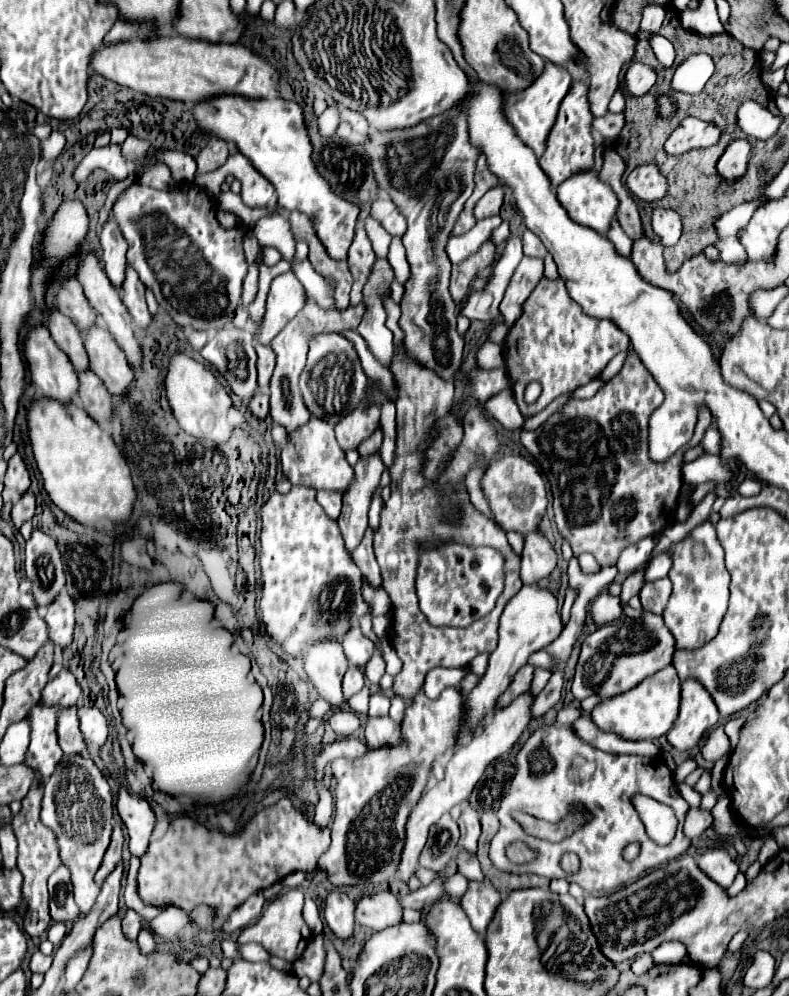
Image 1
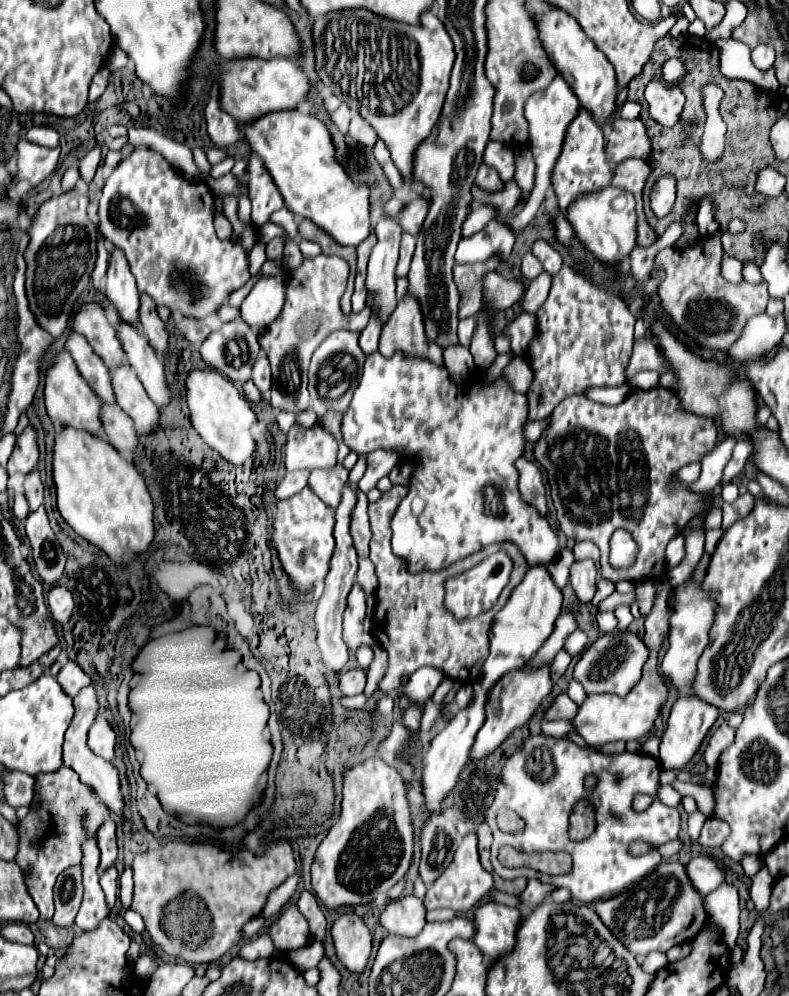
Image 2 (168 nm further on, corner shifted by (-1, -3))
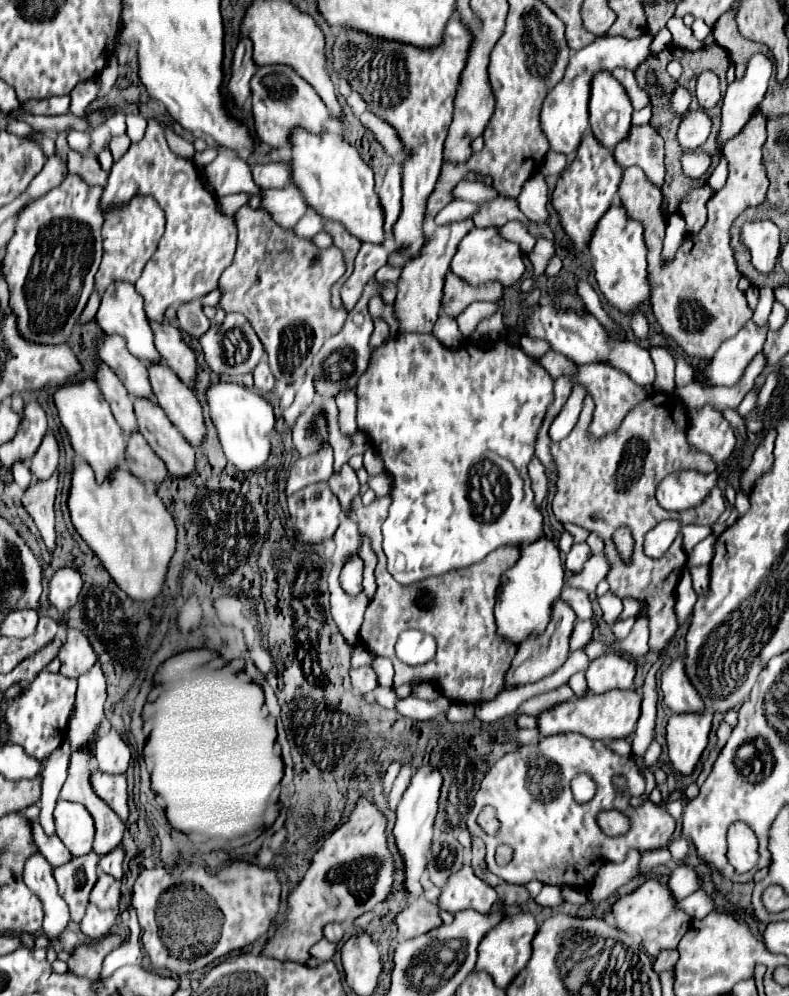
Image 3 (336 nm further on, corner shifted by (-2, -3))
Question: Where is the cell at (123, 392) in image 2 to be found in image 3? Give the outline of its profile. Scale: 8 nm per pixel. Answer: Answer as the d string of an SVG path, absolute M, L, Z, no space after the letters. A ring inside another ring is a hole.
M149 399L135 401L135 415L139 423L139 433L147 439L151 449L165 461L173 477L187 479L195 473L197 453L185 441L185 437L173 427L165 411Z

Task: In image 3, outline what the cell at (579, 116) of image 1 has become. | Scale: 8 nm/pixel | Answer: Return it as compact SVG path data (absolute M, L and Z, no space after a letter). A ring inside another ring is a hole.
M585 135L575 159L567 165L553 191L553 207L561 217L561 225L573 239L579 251L587 251L587 243L595 231L595 225L605 215L605 211L615 203L619 183L623 179L623 169L613 157L613 151L603 147L593 135Z

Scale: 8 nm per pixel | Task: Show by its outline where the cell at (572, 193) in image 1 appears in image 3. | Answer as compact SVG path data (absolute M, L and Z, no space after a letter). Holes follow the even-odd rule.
M615 203L597 223L593 239L589 241L589 253L593 257L595 279L609 305L623 313L633 313L649 301L651 285L647 277L647 247L643 241L643 227L625 215L621 203Z

